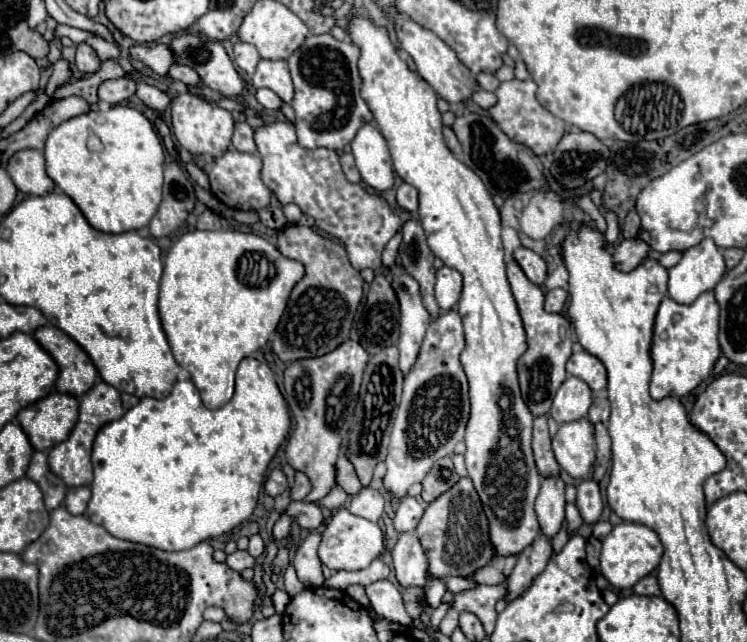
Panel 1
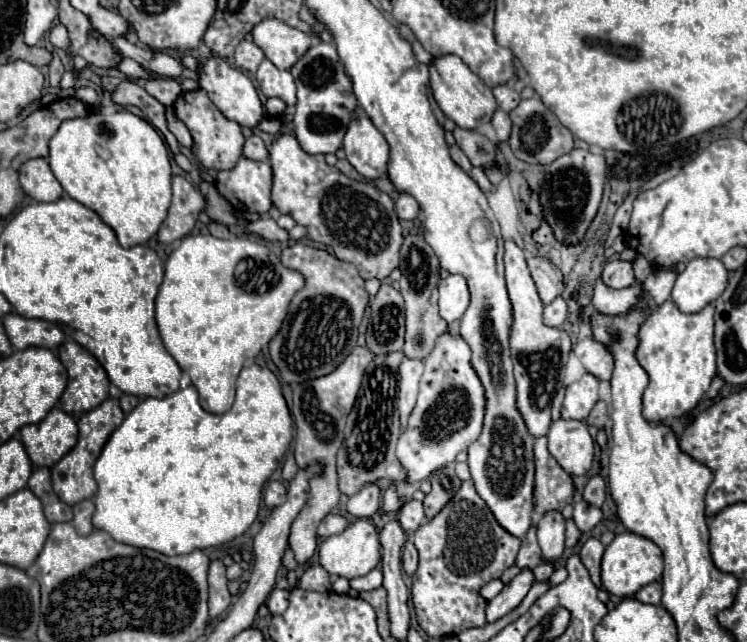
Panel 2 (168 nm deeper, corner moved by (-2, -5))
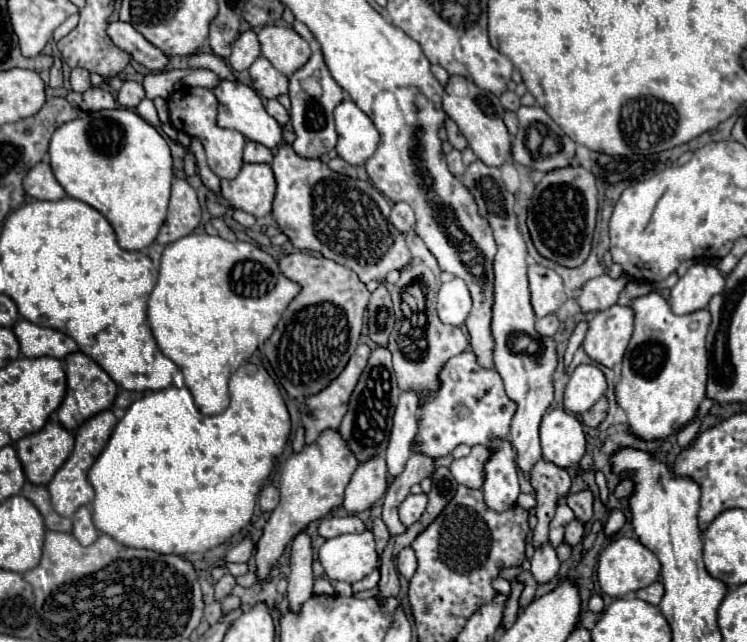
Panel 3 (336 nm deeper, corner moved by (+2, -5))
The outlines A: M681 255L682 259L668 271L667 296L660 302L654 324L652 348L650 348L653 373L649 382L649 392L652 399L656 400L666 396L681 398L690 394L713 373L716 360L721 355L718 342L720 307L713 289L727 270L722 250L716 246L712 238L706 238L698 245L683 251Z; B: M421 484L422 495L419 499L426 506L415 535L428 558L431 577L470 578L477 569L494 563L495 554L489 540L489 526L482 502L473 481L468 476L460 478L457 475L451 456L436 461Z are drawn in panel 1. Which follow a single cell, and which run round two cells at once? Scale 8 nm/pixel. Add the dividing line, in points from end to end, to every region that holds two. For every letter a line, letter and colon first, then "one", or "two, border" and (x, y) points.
A: two, border (712, 290), (702, 292), (690, 303), (680, 303), (669, 295), (667, 296)
B: two, border (461, 478), (443, 492), (426, 504)

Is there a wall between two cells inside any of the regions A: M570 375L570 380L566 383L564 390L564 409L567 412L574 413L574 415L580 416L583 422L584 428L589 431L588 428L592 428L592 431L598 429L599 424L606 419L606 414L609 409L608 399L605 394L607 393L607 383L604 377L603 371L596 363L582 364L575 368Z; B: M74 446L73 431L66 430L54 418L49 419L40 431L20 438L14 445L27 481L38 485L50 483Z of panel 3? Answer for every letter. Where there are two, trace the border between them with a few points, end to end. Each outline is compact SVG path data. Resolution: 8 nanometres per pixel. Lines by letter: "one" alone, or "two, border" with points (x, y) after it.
A: two, border (604, 395), (591, 406), (579, 415)
B: one

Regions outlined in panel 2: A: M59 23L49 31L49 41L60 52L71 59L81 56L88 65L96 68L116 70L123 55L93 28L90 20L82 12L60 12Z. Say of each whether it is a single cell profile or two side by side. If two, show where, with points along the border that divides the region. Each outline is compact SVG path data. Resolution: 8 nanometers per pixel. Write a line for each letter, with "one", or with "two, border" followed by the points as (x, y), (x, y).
A: two, border (60, 24), (66, 29), (69, 40), (64, 51)

